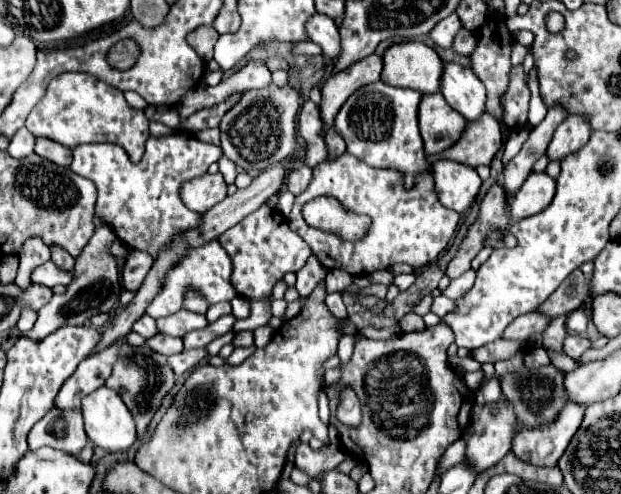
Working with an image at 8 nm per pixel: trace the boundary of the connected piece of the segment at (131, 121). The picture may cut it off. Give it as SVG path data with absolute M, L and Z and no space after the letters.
M61 73L61 75L53 77L47 87L47 93L41 97L41 101L29 113L25 127L35 137L47 137L51 141L57 141L57 143L69 147L69 149L83 145L83 143L115 143L127 151L127 155L133 163L141 161L143 151L145 151L145 141L149 139L149 119L145 117L145 113L129 107L119 89L115 89L87 73Z

